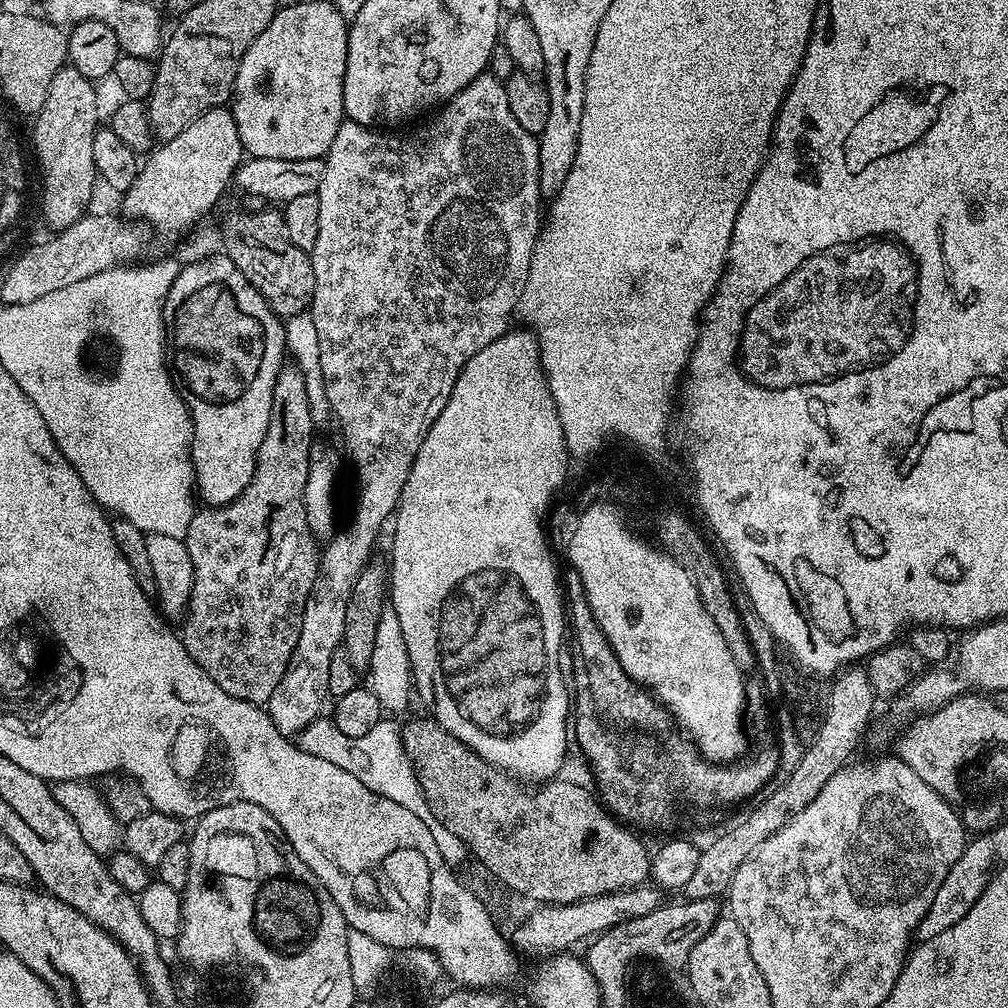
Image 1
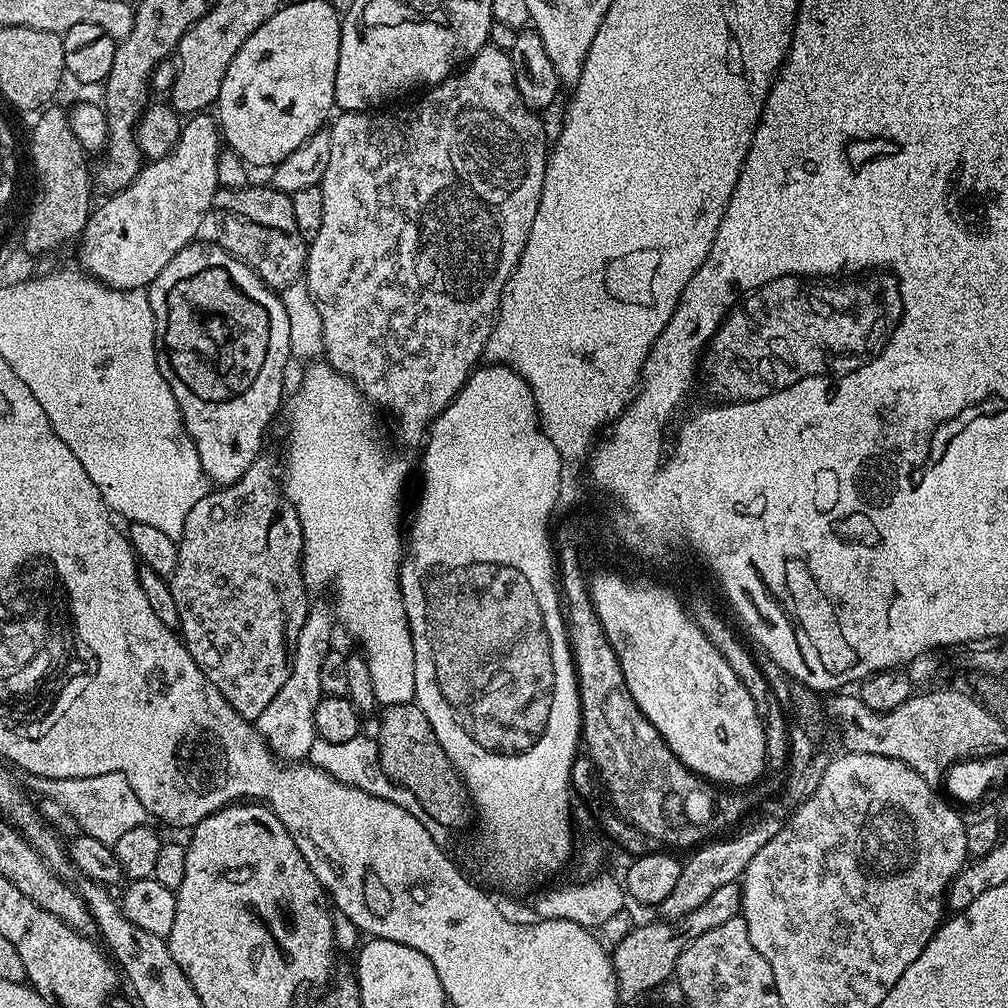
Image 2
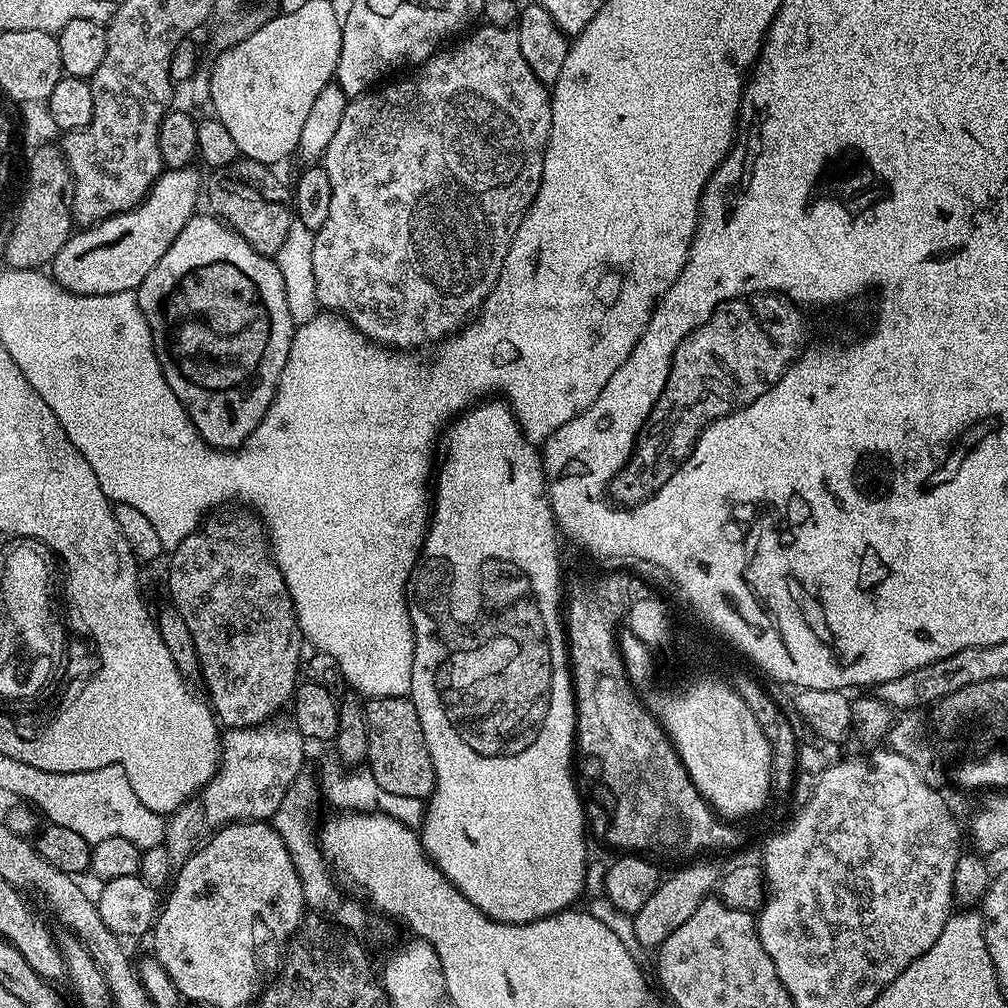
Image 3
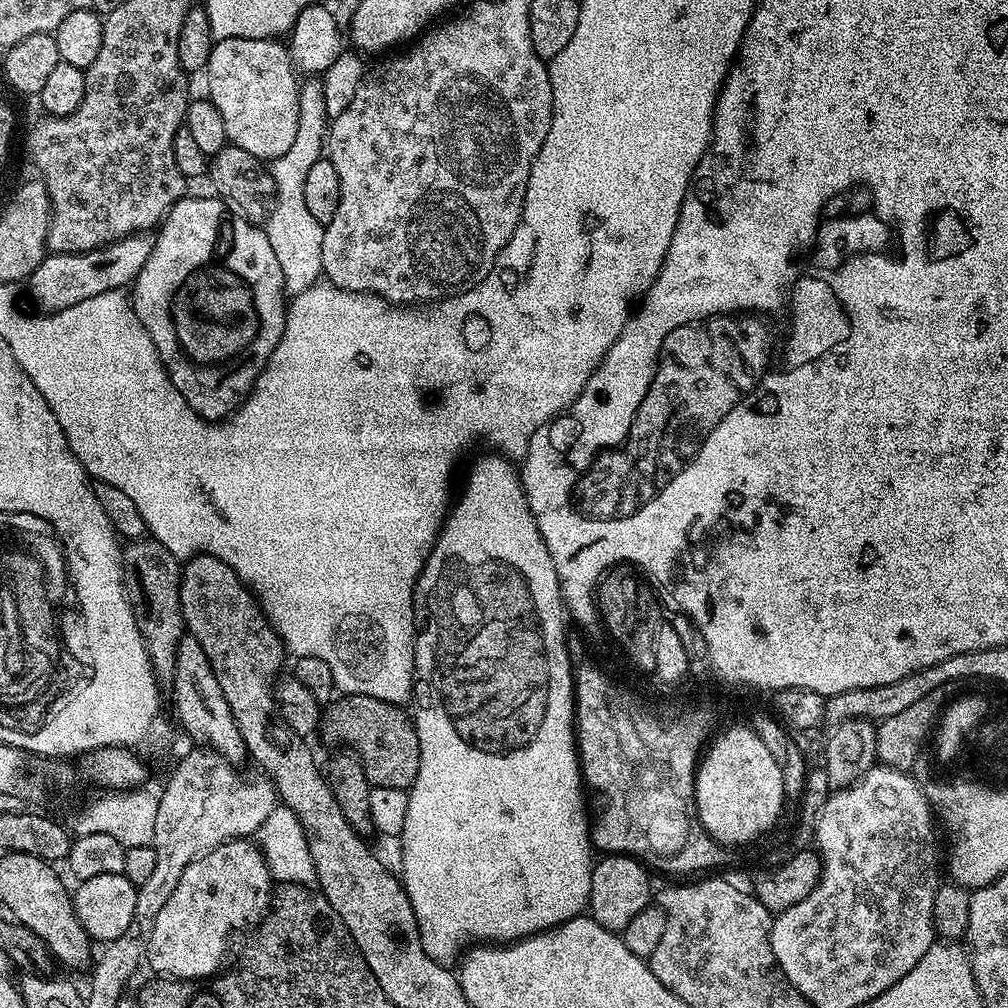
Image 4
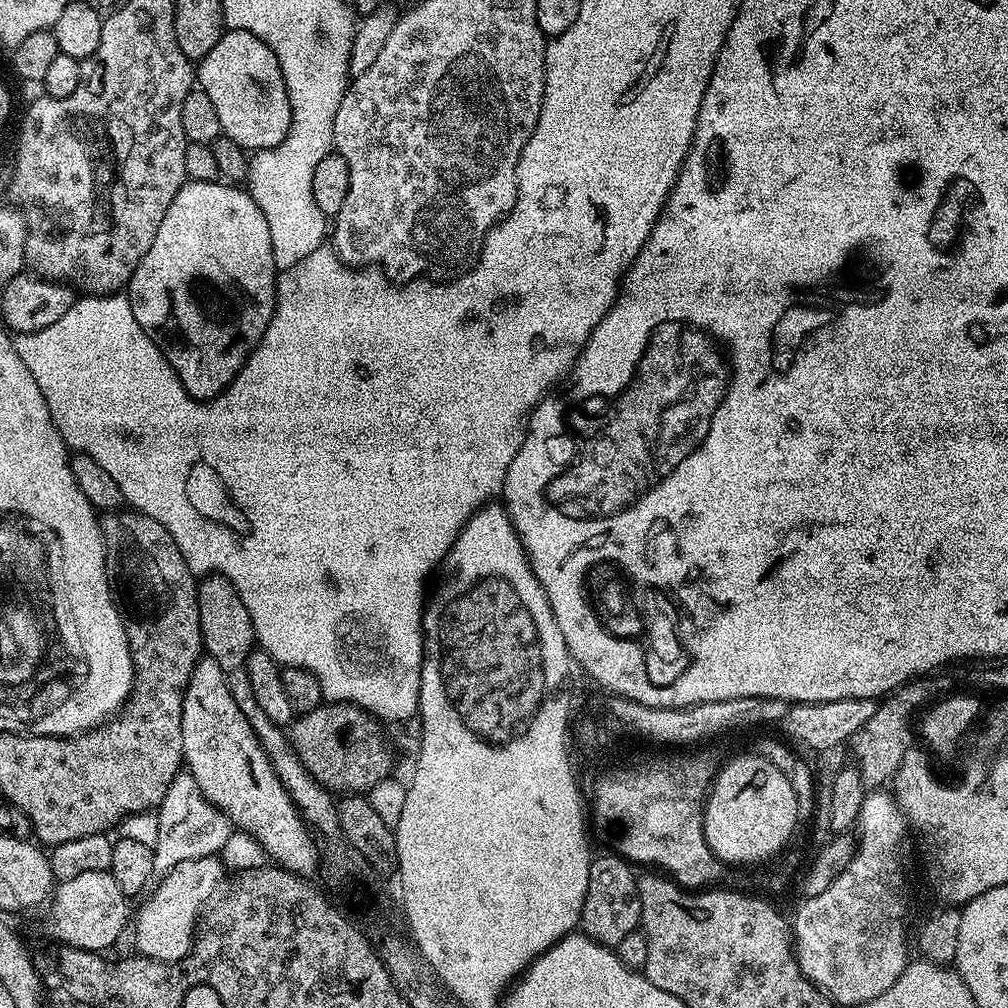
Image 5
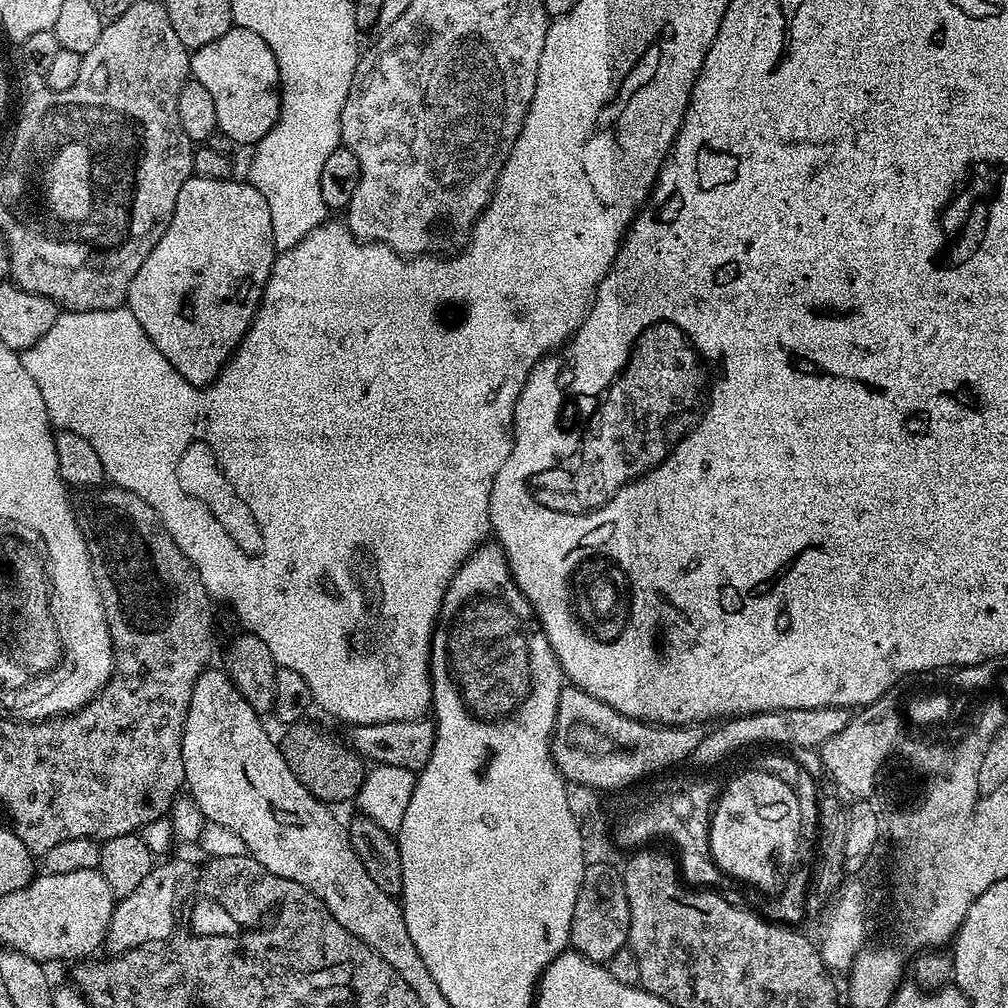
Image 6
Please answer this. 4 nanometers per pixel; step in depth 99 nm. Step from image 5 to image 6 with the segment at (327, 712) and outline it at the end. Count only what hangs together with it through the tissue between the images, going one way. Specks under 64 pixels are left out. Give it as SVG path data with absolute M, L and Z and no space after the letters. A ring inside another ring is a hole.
M308 723L289 724L283 729L284 737L279 737L278 743L282 758L286 758L286 766L290 766L294 778L298 778L298 782L302 782L302 786L323 804L337 806L343 800L355 801L366 775L365 761L341 737L339 740L326 729Z

